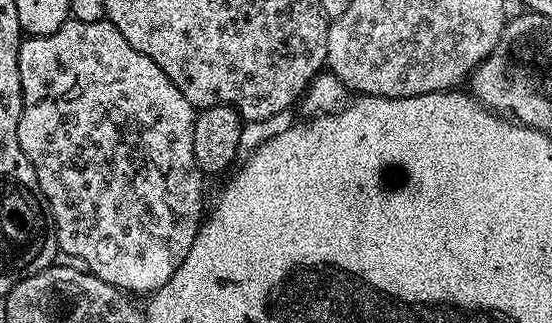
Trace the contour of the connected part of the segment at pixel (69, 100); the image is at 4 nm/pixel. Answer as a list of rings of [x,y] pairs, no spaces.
[[[69,19],[62,27],[58,27],[58,31],[54,31],[54,35],[25,36],[18,51],[18,75],[22,79],[22,115],[18,119],[18,143],[22,151],[26,151],[26,159],[30,159],[30,163],[36,168],[42,195],[48,200],[52,222],[56,225],[59,252],[68,256],[65,258],[75,259],[77,262],[85,261],[80,263],[86,266],[87,272],[129,295],[155,293],[166,284],[170,275],[174,275],[174,271],[178,271],[182,259],[186,259],[186,251],[190,251],[206,213],[206,177],[194,159],[194,123],[197,110],[188,102],[186,95],[182,95],[182,91],[178,91],[178,87],[170,83],[166,71],[162,71],[162,67],[158,67],[154,59],[142,55],[142,51],[134,51],[134,47],[130,47],[130,43],[122,39],[122,35],[107,19],[98,23],[82,23]]]

